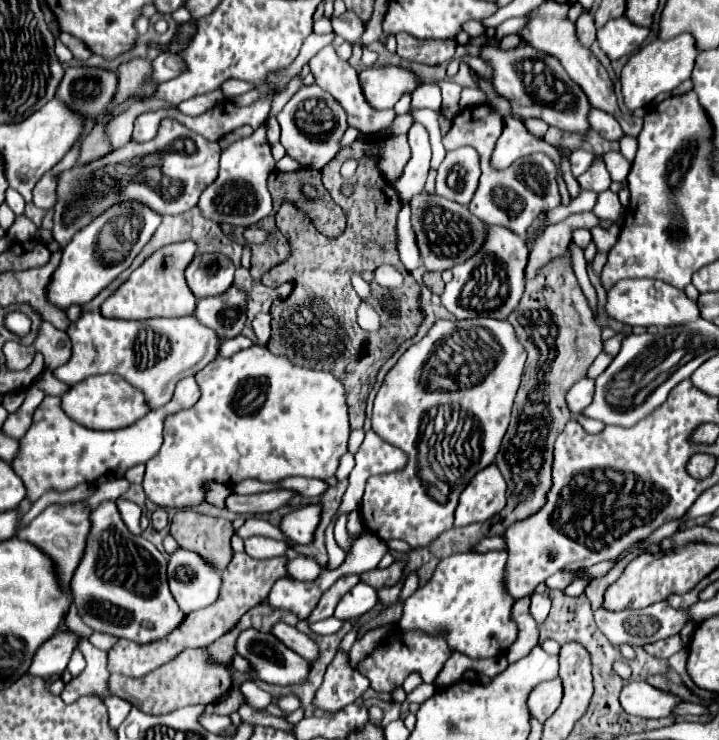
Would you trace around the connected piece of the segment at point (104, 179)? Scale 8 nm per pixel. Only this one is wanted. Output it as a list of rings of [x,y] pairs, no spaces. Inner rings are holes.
[[[164,120],[154,140],[144,144],[130,142],[88,166],[74,166],[60,176],[52,236],[64,248],[80,228],[92,222],[92,218],[126,200],[138,200],[162,216],[182,214],[194,208],[202,190],[216,180],[218,158],[218,142],[208,142],[182,124]]]

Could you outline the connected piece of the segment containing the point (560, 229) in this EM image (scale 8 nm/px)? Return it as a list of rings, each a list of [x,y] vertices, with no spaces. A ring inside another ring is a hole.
[[[580,212],[580,214],[572,214],[566,220],[550,226],[542,234],[542,238],[534,244],[534,248],[530,250],[530,260],[528,260],[528,266],[526,266],[526,278],[536,276],[538,268],[548,264],[550,258],[564,254],[568,242],[572,240],[574,228],[580,228],[580,226],[592,228],[592,226],[598,226],[598,224],[600,224],[600,220],[592,212]]]

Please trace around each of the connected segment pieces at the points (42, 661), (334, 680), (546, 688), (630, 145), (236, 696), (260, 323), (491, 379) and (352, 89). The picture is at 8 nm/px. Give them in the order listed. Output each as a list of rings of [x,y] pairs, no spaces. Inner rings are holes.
[[[56,632],[36,652],[32,666],[30,666],[30,672],[36,676],[42,676],[42,678],[64,672],[78,642],[80,642],[80,636],[74,632]]]
[[[338,650],[336,658],[328,664],[324,682],[316,692],[314,704],[332,714],[348,704],[354,704],[368,690],[368,686],[368,678],[352,668],[350,658],[344,650]]]
[[[560,678],[540,682],[528,698],[528,710],[532,716],[536,716],[542,724],[556,712],[562,700],[562,682]]]
[[[624,136],[624,138],[620,140],[620,152],[622,152],[624,158],[628,158],[630,162],[634,160],[636,150],[638,150],[638,142],[636,142],[636,138],[632,138],[632,136]]]
[[[232,688],[232,690],[226,694],[226,700],[208,704],[204,712],[206,712],[206,714],[232,714],[232,712],[238,712],[238,708],[240,708],[242,704],[246,704],[246,696],[244,696],[238,688]]]
[[[258,314],[252,322],[254,332],[260,340],[260,344],[266,344],[270,340],[270,314]]]
[[[472,318],[472,320],[438,320],[434,328],[414,346],[410,346],[398,364],[386,374],[386,380],[380,394],[376,396],[374,410],[372,410],[372,428],[378,432],[382,440],[388,444],[400,448],[408,454],[408,464],[390,474],[378,474],[370,476],[366,482],[364,498],[362,498],[362,522],[374,536],[380,536],[380,540],[406,540],[414,548],[428,546],[432,540],[436,540],[444,530],[452,528],[454,524],[454,510],[458,504],[460,492],[468,486],[468,482],[474,478],[476,472],[490,466],[500,450],[500,442],[506,434],[512,402],[516,396],[516,390],[520,386],[522,368],[526,362],[526,350],[520,346],[516,332],[512,330],[512,324],[508,320],[494,320],[494,318]],[[440,346],[448,346],[450,352],[450,364],[448,368],[460,368],[460,386],[456,390],[430,390],[428,384],[422,382],[424,368],[430,360],[430,356],[436,354]],[[444,406],[444,418],[434,424],[434,430],[428,434],[422,428],[422,422],[430,412],[436,410],[436,416],[440,408]]]
[[[332,46],[322,48],[322,50],[308,62],[308,66],[310,66],[310,74],[314,76],[316,84],[318,84],[322,90],[330,92],[330,94],[342,104],[342,108],[344,108],[346,114],[348,114],[348,124],[350,124],[350,126],[358,128],[358,130],[364,132],[364,134],[376,134],[378,130],[382,130],[382,128],[386,128],[386,126],[390,126],[390,124],[394,122],[394,118],[396,118],[396,112],[394,112],[394,110],[372,110],[372,106],[368,106],[368,102],[366,102],[366,98],[364,98],[364,94],[362,94],[362,88],[360,88],[360,84],[358,84],[358,74],[356,74],[356,70],[354,70],[348,62],[340,60],[338,54],[336,54],[336,50],[334,50]]]

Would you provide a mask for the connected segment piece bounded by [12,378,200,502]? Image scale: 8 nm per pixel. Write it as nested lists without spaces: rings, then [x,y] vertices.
[[[184,378],[178,382],[174,398],[158,408],[152,410],[140,422],[112,432],[96,432],[90,428],[80,426],[72,418],[66,416],[62,410],[62,402],[58,396],[44,396],[40,406],[34,412],[34,422],[26,436],[20,440],[20,454],[12,462],[14,472],[22,478],[30,502],[36,502],[48,490],[70,490],[82,482],[94,482],[96,486],[104,484],[106,480],[122,478],[130,466],[146,464],[162,446],[162,428],[164,420],[170,414],[180,410],[192,408],[200,398],[200,390],[194,378]]]

